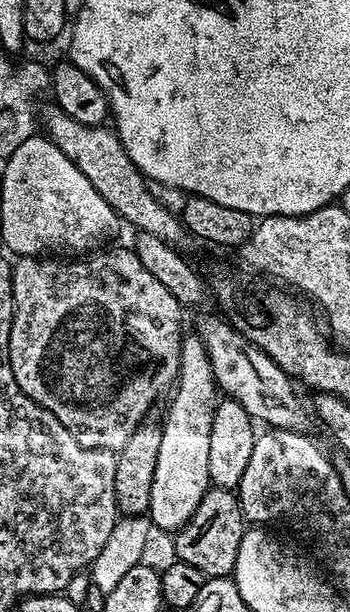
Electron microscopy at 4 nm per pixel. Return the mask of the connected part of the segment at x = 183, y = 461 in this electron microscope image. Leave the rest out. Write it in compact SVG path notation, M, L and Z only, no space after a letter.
M188 333L180 341L180 374L171 392L172 404L168 407L168 420L162 423L162 445L158 445L158 465L154 465L154 485L150 485L150 505L146 512L151 526L160 531L175 533L194 517L194 509L208 492L208 458L210 457L210 429L214 425L214 413L218 402L218 388L214 369L206 351L206 345L195 333Z

